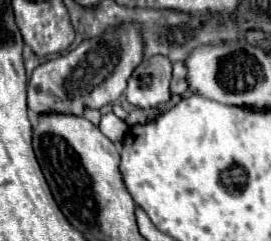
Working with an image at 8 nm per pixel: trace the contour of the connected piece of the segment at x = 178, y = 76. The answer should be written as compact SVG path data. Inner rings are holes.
M181 63L173 65L173 75L171 75L171 93L173 95L183 95L187 91L185 85L185 67Z

